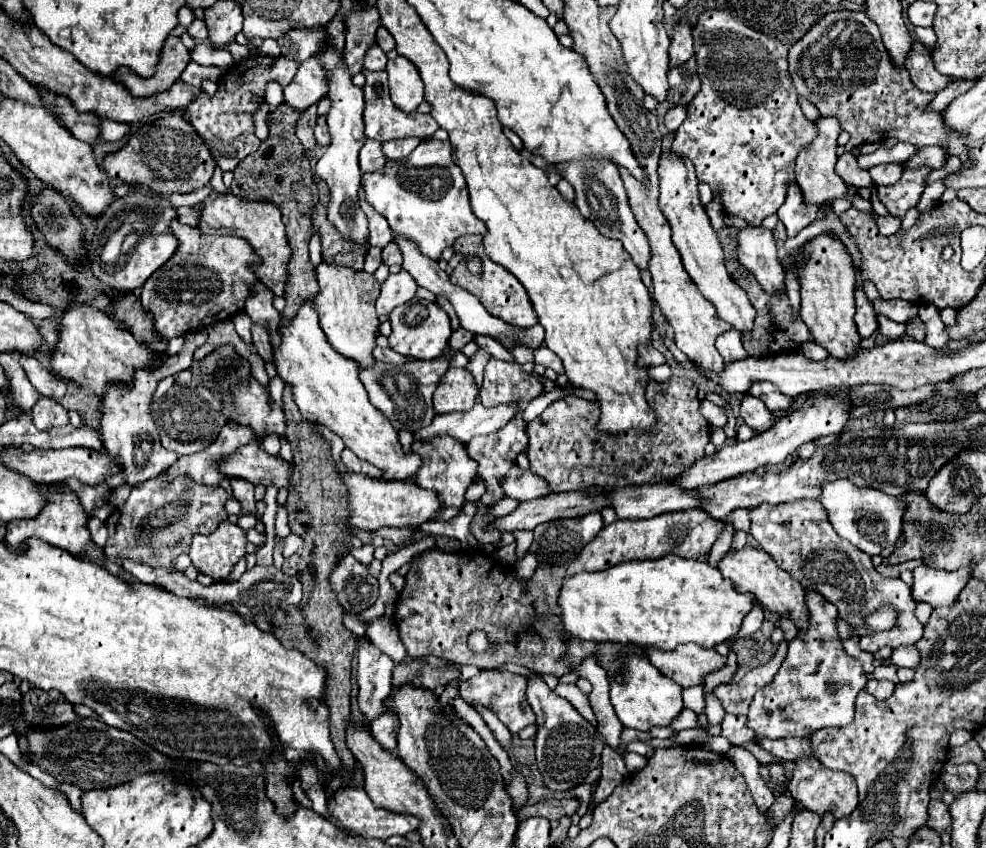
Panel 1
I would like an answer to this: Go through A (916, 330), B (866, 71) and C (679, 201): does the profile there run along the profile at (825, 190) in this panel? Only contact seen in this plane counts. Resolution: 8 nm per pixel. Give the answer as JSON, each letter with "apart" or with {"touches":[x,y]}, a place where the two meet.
{"A":"apart","B":{"touches":[835,117]},"C":"apart"}

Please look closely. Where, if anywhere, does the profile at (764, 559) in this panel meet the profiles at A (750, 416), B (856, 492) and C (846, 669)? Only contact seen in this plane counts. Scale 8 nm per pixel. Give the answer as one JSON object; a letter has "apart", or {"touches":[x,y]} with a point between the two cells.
{"A":"apart","B":"apart","C":{"touches":[805,610]}}

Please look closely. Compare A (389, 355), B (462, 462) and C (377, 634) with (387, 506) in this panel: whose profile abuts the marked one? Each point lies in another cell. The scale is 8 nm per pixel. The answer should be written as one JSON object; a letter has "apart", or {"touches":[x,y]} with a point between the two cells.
{"A":"apart","B":{"touches":[430,490]},"C":"apart"}

